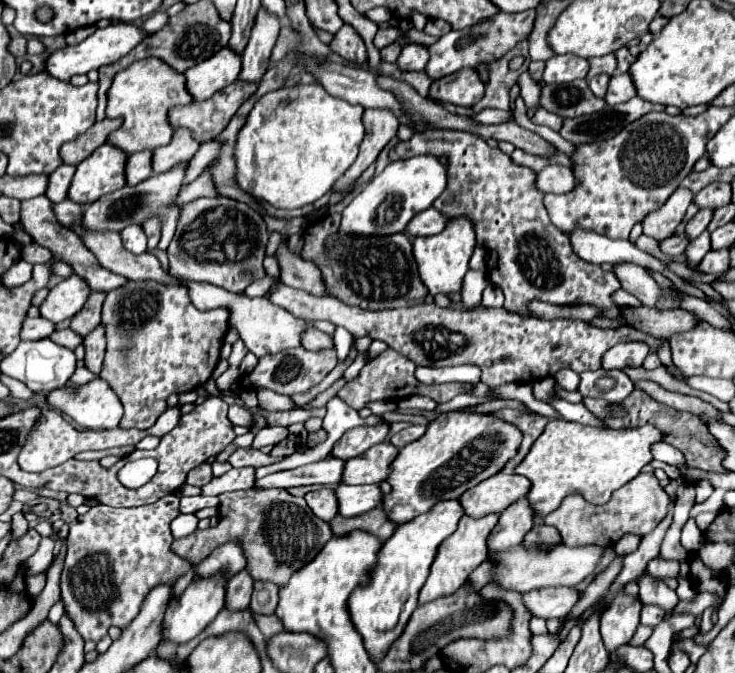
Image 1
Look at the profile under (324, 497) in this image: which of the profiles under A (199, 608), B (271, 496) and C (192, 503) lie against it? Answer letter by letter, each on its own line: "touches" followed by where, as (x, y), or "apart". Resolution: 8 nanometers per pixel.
A: apart
B: touches (313, 511)
C: apart

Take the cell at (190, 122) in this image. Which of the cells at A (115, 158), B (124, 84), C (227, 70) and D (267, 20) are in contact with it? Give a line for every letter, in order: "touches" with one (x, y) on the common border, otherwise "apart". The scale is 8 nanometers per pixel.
A: apart
B: touches (168, 112)
C: touches (215, 93)
D: touches (246, 82)

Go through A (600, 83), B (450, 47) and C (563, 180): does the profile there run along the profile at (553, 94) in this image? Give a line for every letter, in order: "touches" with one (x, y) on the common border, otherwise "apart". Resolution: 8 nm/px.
A: touches (593, 92)
B: apart
C: apart

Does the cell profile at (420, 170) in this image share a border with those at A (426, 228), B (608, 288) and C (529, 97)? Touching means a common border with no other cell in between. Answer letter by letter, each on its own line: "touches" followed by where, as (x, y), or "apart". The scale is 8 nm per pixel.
A: touches (415, 215)
B: touches (417, 156)
C: apart

